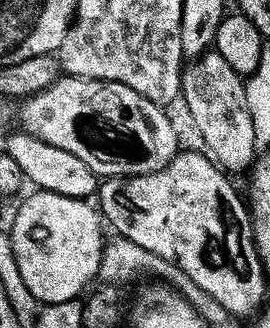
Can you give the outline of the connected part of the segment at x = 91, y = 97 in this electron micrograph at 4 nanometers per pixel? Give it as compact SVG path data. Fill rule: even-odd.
M67 75L56 79L43 91L27 96L21 104L17 123L26 134L49 145L57 145L57 149L65 149L65 153L73 153L73 157L81 157L81 161L89 165L96 177L126 177L153 173L169 165L172 157L181 150L179 135L175 132L170 117L163 112L166 110L160 104L141 97L141 93L129 89L129 85L121 85L117 81L81 79L78 75Z

